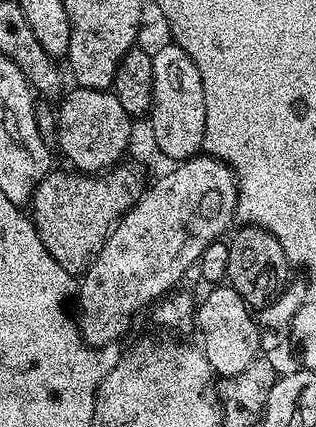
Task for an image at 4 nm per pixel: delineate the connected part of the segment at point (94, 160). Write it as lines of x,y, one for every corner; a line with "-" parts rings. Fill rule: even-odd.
70,87
60,97
59,107
56,109
58,142
57,148
67,159
70,160
72,167
81,174
100,174
120,163
122,163
125,151
129,148
129,139
133,136
134,117
123,110
119,98
111,90
91,90
90,88

